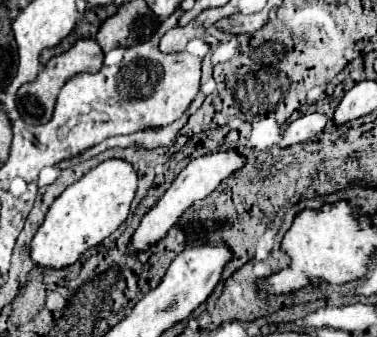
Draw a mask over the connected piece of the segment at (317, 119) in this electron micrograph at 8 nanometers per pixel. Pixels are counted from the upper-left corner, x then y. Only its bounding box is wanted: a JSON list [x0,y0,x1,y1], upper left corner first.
[279,112,329,148]

